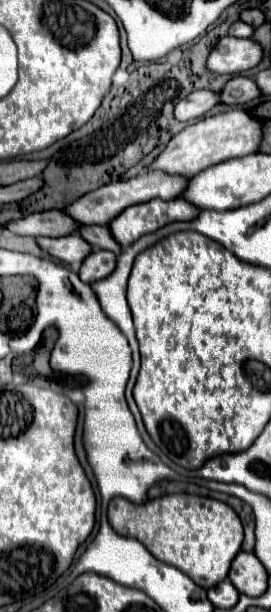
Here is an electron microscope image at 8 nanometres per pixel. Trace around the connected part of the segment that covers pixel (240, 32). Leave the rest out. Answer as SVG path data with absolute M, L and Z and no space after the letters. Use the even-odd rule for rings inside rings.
M234 22L232 26L230 26L230 30L228 30L228 34L230 36L236 36L236 38L252 38L252 34L254 34L254 28L250 26L250 24L246 24L246 22Z

